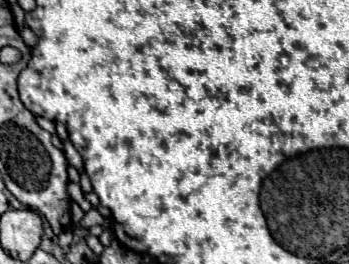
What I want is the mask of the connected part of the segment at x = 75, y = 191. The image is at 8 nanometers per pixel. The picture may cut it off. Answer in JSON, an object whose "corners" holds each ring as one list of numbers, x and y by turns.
{"corners":[[69,182,68,184,68,194,70,199,82,208,84,212,88,212,90,209,93,208,91,203,85,199,83,191,79,184,75,184,74,182]]}

